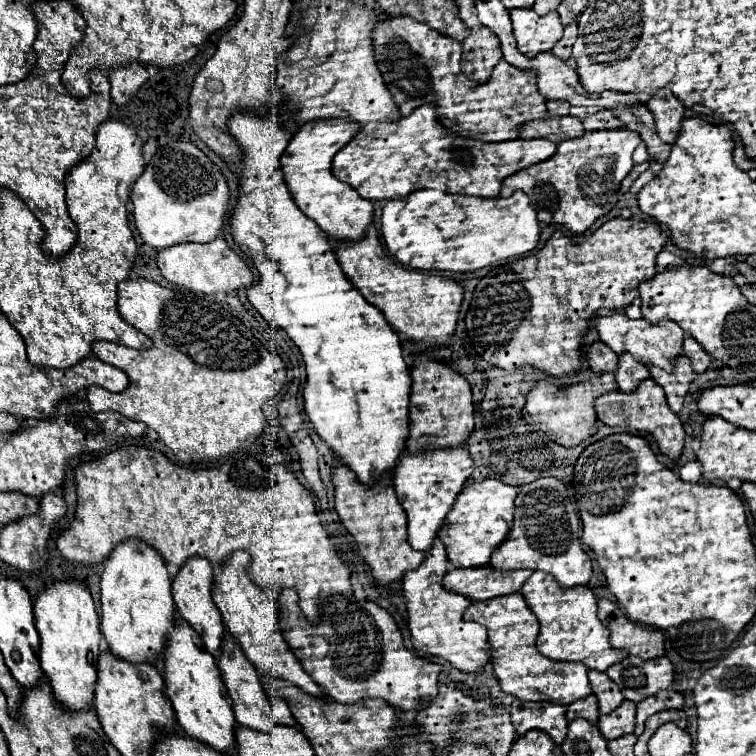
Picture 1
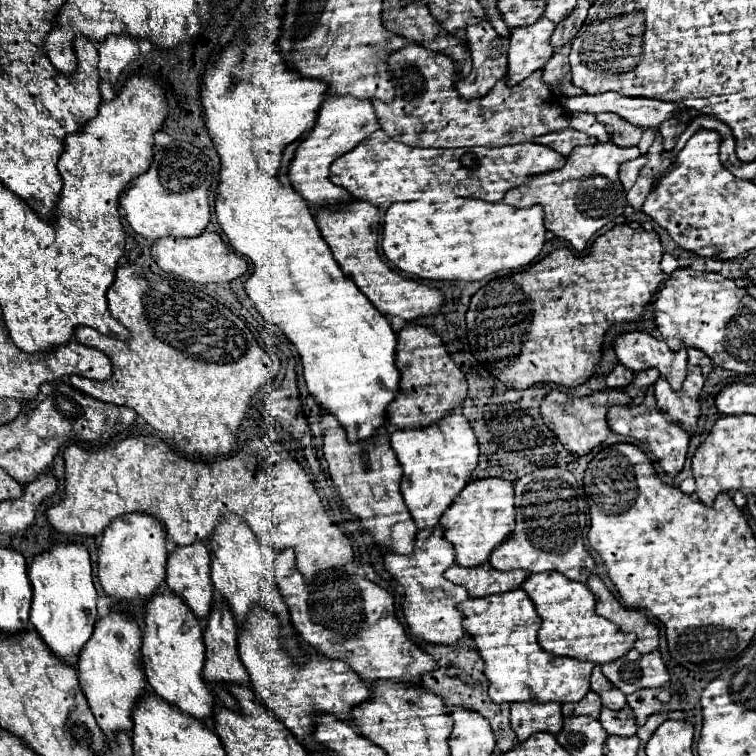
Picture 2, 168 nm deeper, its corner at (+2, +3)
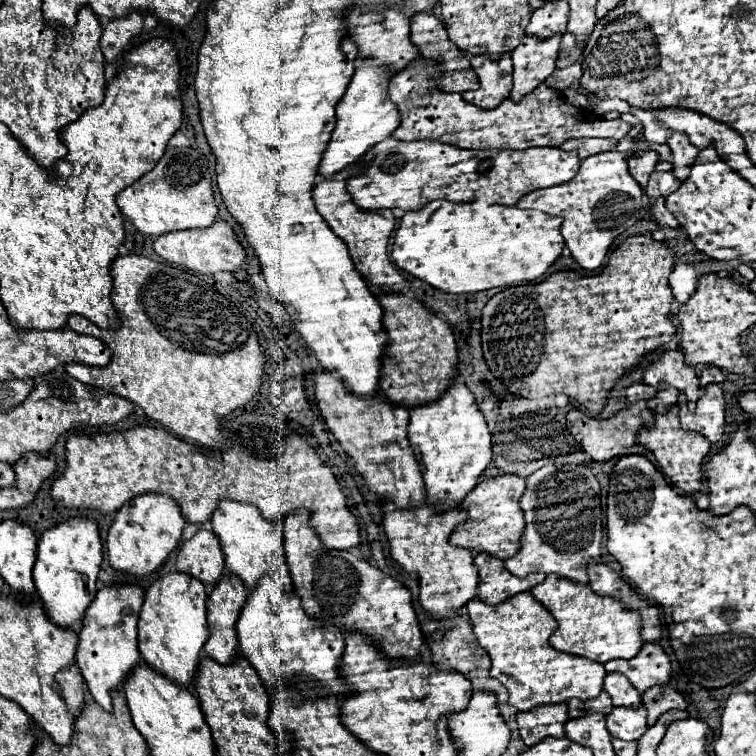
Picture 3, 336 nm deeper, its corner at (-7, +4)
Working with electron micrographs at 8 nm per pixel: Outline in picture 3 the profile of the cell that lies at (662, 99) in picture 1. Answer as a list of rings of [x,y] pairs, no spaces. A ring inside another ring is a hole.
[[[673,133],[667,141],[667,145],[673,151],[673,173],[677,179],[685,179],[689,175],[689,167],[693,165],[699,149],[695,145],[691,145],[691,141],[687,139],[685,133]]]

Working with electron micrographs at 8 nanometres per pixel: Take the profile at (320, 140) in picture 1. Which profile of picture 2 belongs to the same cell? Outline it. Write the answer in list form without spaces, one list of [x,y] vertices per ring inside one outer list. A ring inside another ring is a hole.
[[[328,96],[320,108],[316,126],[310,136],[298,146],[296,156],[290,164],[290,180],[294,190],[316,208],[320,206],[346,206],[350,202],[350,194],[346,194],[340,186],[334,186],[328,178],[330,164],[340,158],[340,154],[354,150],[362,140],[366,140],[372,132],[380,130],[378,116],[370,104],[370,100],[354,98],[354,96]]]

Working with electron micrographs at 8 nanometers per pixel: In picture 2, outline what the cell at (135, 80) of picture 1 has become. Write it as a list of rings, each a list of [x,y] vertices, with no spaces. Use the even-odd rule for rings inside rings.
[[[110,34],[98,44],[98,74],[104,82],[116,82],[120,72],[136,58],[138,44],[128,34]]]

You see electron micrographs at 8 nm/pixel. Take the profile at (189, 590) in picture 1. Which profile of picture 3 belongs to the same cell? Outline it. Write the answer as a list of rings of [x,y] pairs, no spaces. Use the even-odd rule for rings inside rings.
[[[197,531],[185,541],[175,557],[175,569],[199,579],[203,585],[215,585],[225,571],[219,539],[213,531]]]

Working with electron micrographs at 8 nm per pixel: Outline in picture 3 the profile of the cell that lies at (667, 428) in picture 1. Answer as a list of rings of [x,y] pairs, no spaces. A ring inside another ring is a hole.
[[[673,405],[667,413],[655,413],[655,423],[649,425],[649,427],[639,429],[637,441],[653,451],[653,455],[655,455],[657,463],[661,465],[665,477],[675,487],[679,487],[687,495],[701,489],[701,483],[699,483],[701,477],[703,477],[701,463],[703,463],[703,457],[709,453],[711,443],[705,437],[699,437],[697,433],[681,429],[681,425],[679,425],[679,407],[677,405]]]

